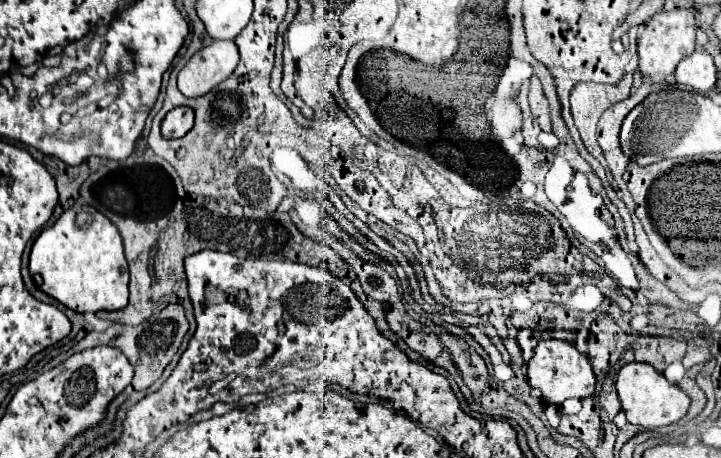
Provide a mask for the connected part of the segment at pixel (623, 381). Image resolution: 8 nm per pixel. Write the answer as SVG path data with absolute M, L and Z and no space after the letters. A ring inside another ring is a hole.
M632 362L620 368L616 378L616 390L618 390L618 400L626 414L626 420L630 424L644 426L644 428L670 426L680 418L684 418L690 406L690 398L686 392L682 392L676 384L670 384L650 364L642 364L642 362Z

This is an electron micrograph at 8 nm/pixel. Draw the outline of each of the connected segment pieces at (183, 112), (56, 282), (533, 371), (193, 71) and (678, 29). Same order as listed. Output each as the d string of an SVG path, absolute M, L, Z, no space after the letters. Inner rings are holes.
M180 106L170 110L162 120L162 136L164 138L182 138L192 130L194 110L188 106Z
M74 206L66 210L50 228L42 230L36 238L32 252L30 252L30 276L34 284L48 294L50 298L58 300L66 308L86 314L86 312L100 312L100 310L122 310L128 304L128 264L122 248L122 238L118 228L100 212L92 214L92 222L86 228L74 224Z
M544 340L536 346L534 356L526 362L528 374L526 382L530 388L536 388L542 392L542 400L546 404L560 406L566 398L586 398L594 392L596 376L592 372L592 366L586 358L586 354L578 352L570 342L564 340Z
M214 40L196 52L178 74L178 88L186 98L198 98L224 82L238 66L238 48L232 40Z
M674 8L672 12L658 12L652 16L638 42L638 66L642 76L648 76L652 82L662 84L666 78L676 70L678 62L686 56L690 56L696 48L696 24L694 24L694 14L692 10L684 8Z

